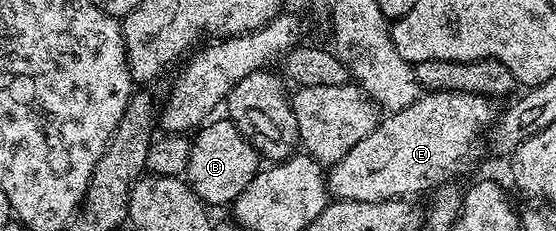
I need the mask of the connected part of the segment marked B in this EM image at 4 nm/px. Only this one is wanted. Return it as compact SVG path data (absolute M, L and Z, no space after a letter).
M212 120L194 134L185 174L191 190L208 207L230 206L237 199L237 195L241 195L241 191L249 187L249 183L261 168L259 152L247 142L245 135L241 135L241 131L232 121L222 120Z

